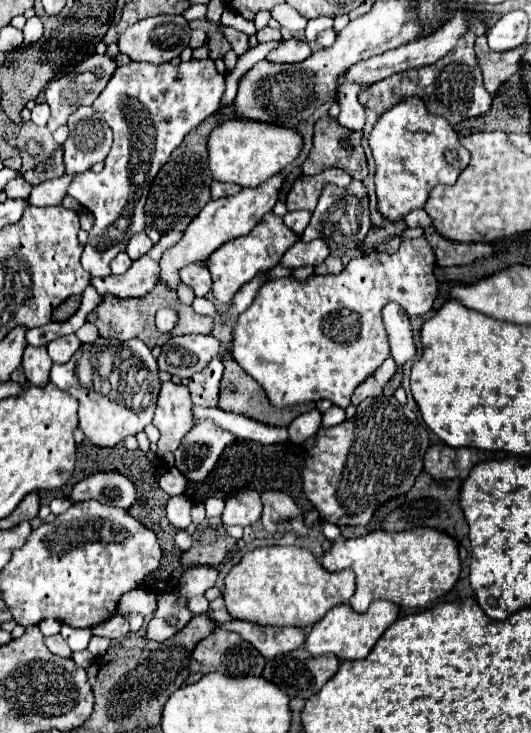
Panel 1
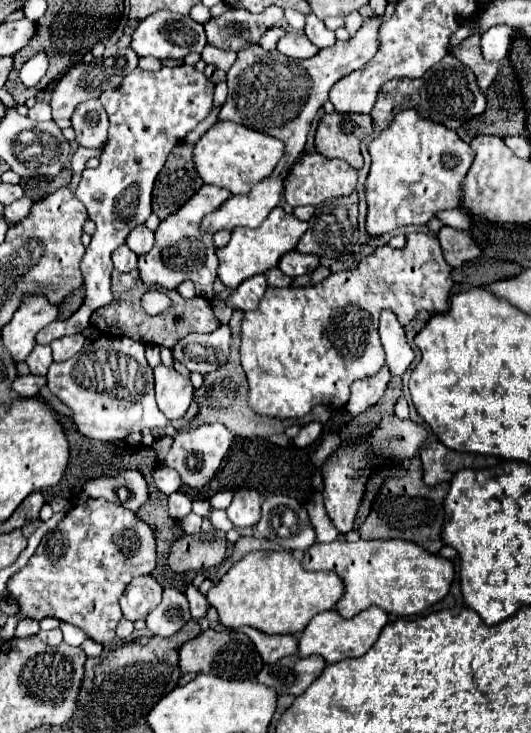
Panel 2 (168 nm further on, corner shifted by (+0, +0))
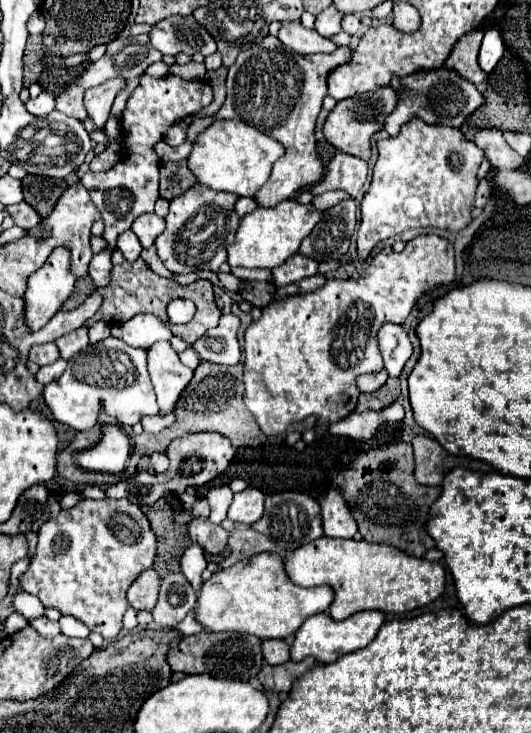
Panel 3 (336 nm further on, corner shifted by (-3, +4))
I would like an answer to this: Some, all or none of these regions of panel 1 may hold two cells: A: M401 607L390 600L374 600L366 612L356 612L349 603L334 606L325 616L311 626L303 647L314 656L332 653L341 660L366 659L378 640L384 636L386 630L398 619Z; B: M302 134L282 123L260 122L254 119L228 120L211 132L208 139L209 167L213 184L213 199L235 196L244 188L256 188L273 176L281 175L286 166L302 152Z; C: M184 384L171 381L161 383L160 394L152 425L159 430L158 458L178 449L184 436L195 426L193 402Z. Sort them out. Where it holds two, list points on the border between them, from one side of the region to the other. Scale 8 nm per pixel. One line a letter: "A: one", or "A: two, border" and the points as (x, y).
A: one
B: two, border (213, 179), (238, 183), (243, 186)
C: one

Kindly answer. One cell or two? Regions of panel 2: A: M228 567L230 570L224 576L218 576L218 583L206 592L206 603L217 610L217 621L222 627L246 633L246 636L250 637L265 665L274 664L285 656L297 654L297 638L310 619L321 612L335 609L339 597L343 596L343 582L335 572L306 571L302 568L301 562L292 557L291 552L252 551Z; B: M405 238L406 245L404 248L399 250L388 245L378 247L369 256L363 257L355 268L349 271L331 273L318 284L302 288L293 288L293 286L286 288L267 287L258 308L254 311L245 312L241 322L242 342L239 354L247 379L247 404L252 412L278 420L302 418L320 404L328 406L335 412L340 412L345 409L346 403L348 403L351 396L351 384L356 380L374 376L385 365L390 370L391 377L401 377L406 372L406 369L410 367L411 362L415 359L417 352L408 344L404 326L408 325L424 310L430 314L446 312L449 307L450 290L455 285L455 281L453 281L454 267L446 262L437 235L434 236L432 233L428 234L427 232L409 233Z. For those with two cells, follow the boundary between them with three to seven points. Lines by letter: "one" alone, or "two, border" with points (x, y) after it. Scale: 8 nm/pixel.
A: two, border (235, 629), (240, 626), (250, 626), (267, 634), (288, 634), (296, 638)
B: two, border (404, 325), (399, 323), (397, 317), (387, 308), (379, 314), (378, 334), (385, 364)

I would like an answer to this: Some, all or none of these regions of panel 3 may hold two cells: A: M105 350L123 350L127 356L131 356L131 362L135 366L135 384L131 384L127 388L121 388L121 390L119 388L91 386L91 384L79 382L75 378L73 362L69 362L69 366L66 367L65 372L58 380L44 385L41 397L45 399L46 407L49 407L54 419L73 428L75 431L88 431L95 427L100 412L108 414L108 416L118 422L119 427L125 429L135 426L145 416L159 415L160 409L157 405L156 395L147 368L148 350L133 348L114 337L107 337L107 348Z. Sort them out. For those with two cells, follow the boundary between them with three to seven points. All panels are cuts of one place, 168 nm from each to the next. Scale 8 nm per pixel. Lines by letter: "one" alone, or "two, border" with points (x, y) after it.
A: one

